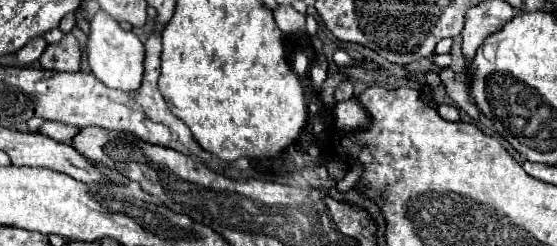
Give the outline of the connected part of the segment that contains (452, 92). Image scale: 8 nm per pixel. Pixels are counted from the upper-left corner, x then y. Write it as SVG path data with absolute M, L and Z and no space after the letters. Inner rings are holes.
M451 68L439 69L438 73L450 98L470 117L478 121L479 110L469 96L468 87L456 79L456 73Z

